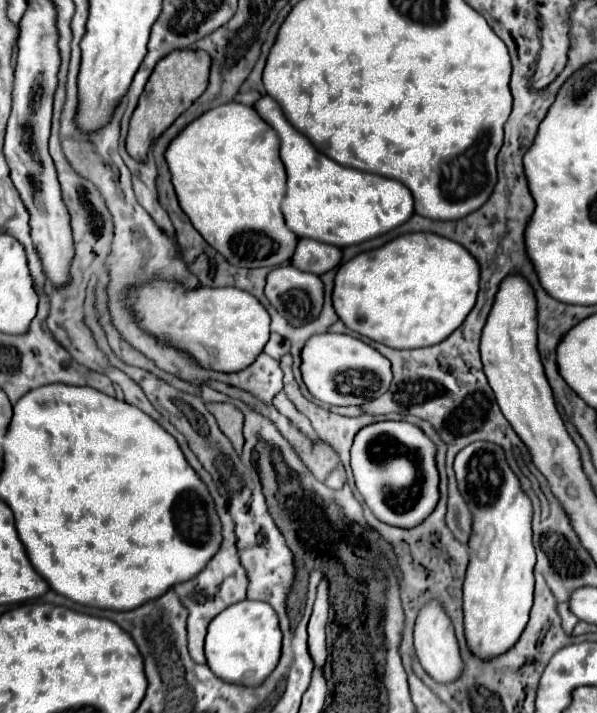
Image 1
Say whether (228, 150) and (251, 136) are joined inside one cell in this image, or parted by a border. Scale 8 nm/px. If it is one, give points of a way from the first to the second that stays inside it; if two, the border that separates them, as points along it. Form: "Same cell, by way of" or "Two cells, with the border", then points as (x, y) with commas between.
Same cell, by way of (240, 135)

